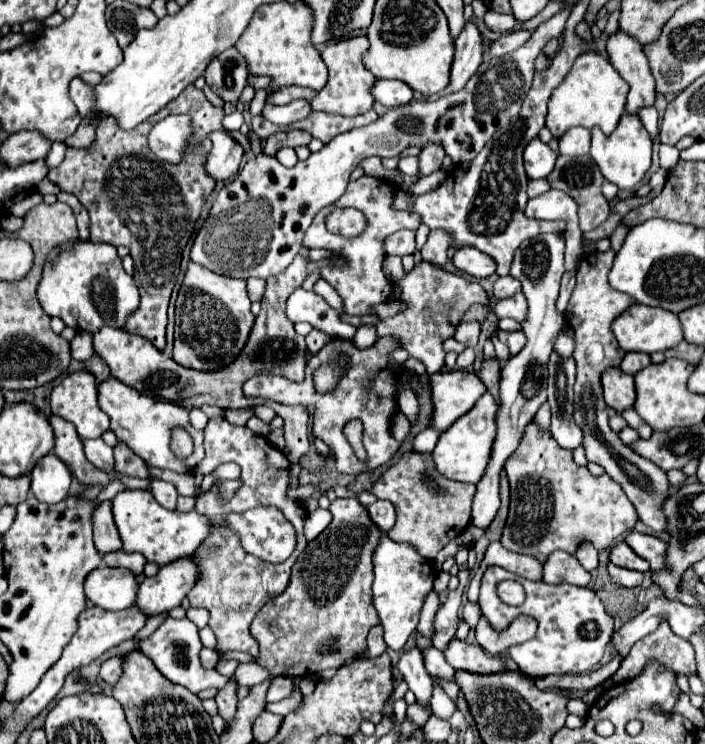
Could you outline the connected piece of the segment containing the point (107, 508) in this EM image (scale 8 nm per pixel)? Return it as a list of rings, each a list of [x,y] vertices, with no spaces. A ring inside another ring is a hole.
[[[111,500],[101,502],[93,512],[93,542],[101,554],[121,550],[121,538],[111,514]]]

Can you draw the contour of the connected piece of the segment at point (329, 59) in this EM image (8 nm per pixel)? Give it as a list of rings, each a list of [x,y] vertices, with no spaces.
[[[351,36],[339,42],[329,42],[325,46],[321,58],[329,68],[329,80],[325,88],[319,90],[317,96],[309,102],[311,110],[323,110],[323,112],[333,112],[343,116],[359,116],[373,108],[375,100],[371,96],[371,84],[375,84],[377,78],[363,64],[363,52],[367,52],[367,48],[369,48],[367,36]]]

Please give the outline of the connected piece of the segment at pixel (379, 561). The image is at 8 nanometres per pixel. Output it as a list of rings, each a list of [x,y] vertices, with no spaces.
[[[387,536],[381,538],[381,542],[375,550],[373,566],[375,566],[373,606],[379,614],[383,630],[385,630],[385,644],[391,650],[399,652],[405,646],[411,632],[415,632],[415,628],[417,628],[423,602],[433,588],[437,570],[431,566],[431,562],[427,558],[419,556],[419,552],[415,552],[415,548],[411,548],[409,544],[393,542]]]

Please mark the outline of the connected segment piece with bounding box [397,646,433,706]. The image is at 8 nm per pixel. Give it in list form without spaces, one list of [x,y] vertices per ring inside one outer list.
[[[417,646],[403,652],[399,656],[397,670],[403,674],[405,682],[409,684],[409,690],[415,692],[417,702],[427,706],[431,700],[431,694],[433,694],[433,684],[431,684],[429,672],[423,666],[423,652]]]

